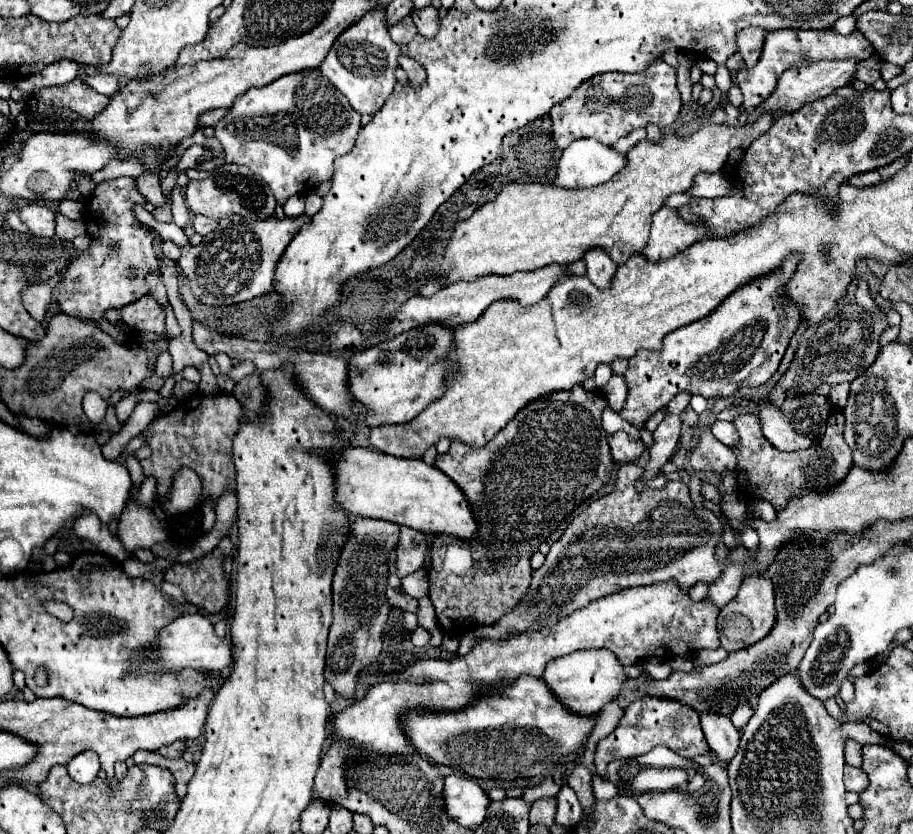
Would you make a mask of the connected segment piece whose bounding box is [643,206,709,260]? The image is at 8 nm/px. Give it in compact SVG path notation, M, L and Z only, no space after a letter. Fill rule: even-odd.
M663 206L653 214L649 244L643 248L643 254L649 260L671 258L675 252L691 246L697 240L703 240L709 234L707 224L701 222L685 222L677 208Z

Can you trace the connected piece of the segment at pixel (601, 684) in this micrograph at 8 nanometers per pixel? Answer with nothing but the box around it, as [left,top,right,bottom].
[543,648,629,714]

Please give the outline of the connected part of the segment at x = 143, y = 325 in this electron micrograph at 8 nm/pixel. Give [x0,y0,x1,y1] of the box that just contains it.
[105,294,165,335]

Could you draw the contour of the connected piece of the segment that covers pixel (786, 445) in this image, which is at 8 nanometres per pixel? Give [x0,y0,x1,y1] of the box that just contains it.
[757,392,831,450]

